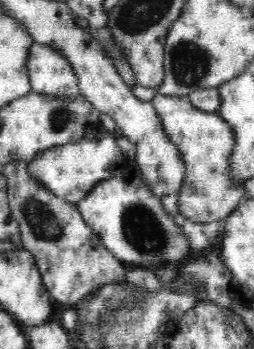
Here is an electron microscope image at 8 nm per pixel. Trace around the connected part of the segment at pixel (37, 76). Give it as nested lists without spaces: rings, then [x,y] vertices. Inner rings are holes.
[[[34,43],[29,47],[27,71],[33,92],[71,100],[81,94],[73,66],[49,44]]]

